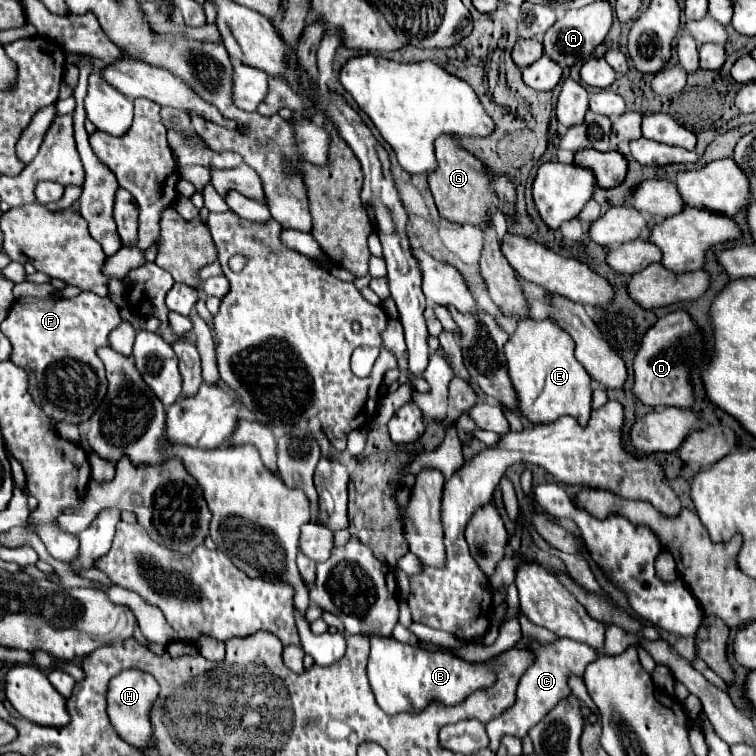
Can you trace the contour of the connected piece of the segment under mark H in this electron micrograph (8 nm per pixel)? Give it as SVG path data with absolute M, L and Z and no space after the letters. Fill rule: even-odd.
M127 669L113 677L109 682L107 692L107 711L115 731L131 745L145 747L151 743L151 723L149 723L149 709L159 693L159 685L153 675L141 669Z

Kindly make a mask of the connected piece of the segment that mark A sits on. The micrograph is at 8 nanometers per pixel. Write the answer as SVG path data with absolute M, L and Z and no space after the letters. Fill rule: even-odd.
M593 1L591 5L585 5L581 9L571 9L569 13L565 13L563 19L557 19L557 25L553 25L549 33L545 33L543 39L545 55L549 55L563 67L571 67L573 63L589 57L593 49L603 43L605 35L611 29L611 23L613 23L613 9L607 1Z

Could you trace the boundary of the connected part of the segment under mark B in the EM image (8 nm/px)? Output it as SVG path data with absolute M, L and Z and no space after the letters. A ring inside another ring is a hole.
M371 637L367 677L379 707L389 715L419 711L431 699L439 699L445 705L455 705L469 693L489 687L495 681L493 671L481 663L467 663L439 651L425 651L423 647L413 647L409 643L395 641L393 637Z

